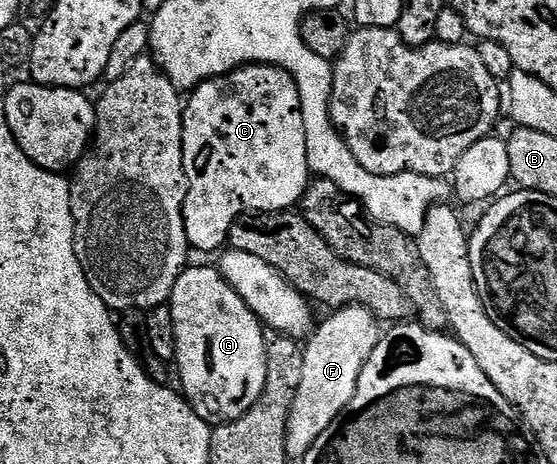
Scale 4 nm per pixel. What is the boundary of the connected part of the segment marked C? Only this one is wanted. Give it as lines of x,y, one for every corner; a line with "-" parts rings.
243,65
240,69
233,69
222,77
214,77
197,85
189,94
182,110
182,150
184,151
184,171
186,172
186,202
184,203
184,227
186,238
191,250
210,253
213,249
221,250
227,244
230,230
239,224
240,219
247,215
273,215
293,210
301,202
307,187
310,186
312,174
310,172
310,156
306,146
306,132
304,131
304,115
300,103
300,91
292,79
282,69
275,65

